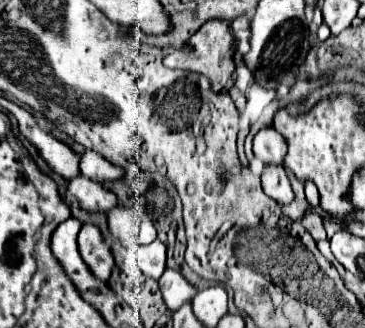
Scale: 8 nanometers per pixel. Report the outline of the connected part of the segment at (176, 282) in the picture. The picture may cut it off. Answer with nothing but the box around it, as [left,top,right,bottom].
[158,269,198,311]

